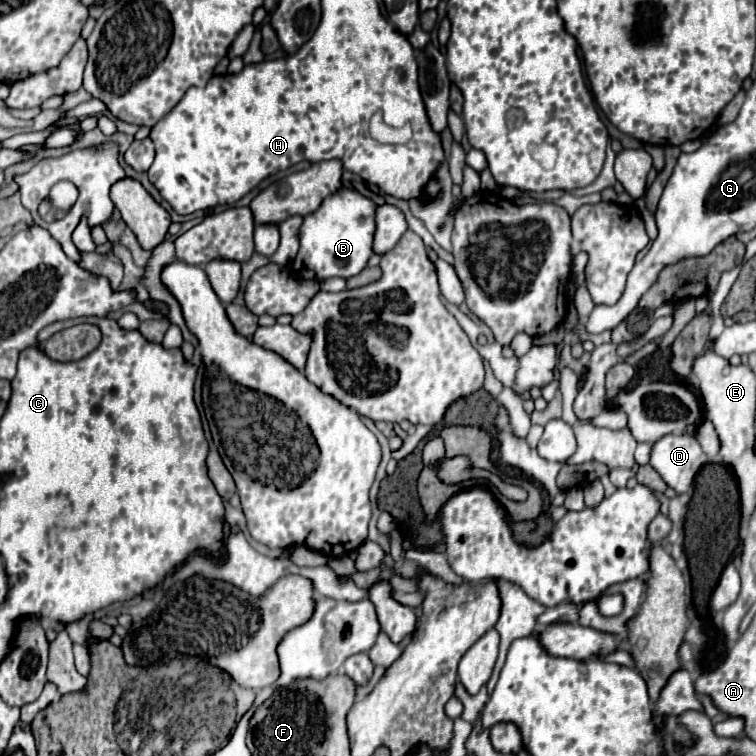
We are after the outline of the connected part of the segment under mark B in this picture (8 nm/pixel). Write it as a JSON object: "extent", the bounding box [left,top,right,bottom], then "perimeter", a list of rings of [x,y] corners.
{"extent":[292,188,376,280],"perimeter":[[[340,188],[330,194],[316,212],[304,216],[300,228],[300,250],[292,260],[292,270],[300,278],[326,280],[332,276],[352,278],[366,268],[368,258],[372,256],[372,238],[374,238],[374,214],[376,204],[362,196],[356,190]]]}

